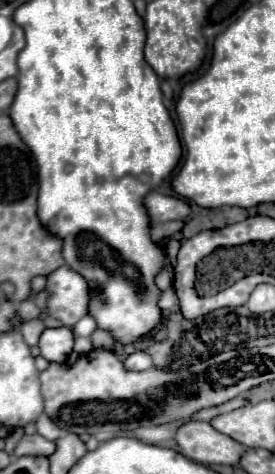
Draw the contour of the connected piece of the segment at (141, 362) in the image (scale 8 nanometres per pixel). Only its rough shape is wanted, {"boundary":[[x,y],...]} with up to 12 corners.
{"boundary":[[146,350],[126,356],[124,366],[130,370],[146,370],[152,356]]}

